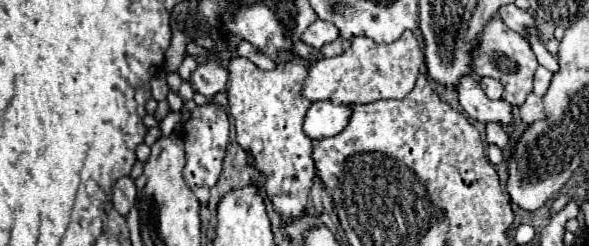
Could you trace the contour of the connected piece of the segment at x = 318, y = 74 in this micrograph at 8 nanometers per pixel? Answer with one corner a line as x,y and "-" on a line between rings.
412,31
402,33
394,43
374,43
368,37
352,39
352,47
338,57
324,57
310,67
308,77
302,85
302,97
308,101
332,101
334,105
352,103
374,103
378,99
404,99
418,73
424,69
424,51
418,37

